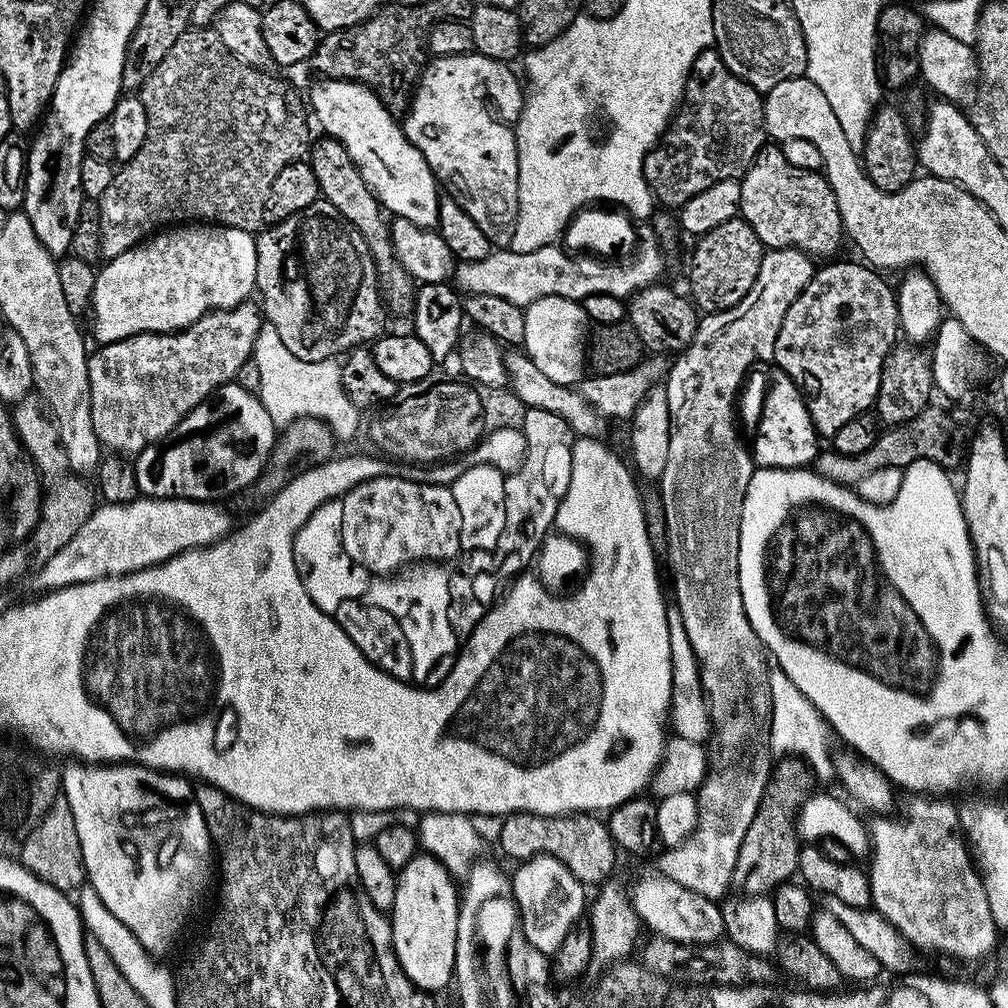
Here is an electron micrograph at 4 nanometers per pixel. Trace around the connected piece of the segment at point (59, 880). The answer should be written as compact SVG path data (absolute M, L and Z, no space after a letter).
M64 795L56 797L52 809L40 819L38 826L34 826L30 838L26 838L20 847L18 860L42 882L54 886L59 892L75 893L85 883L82 842L78 842L78 826L74 826L74 814L70 814L70 802L66 802Z

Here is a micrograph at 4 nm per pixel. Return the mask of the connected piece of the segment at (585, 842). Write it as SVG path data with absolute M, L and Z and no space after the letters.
M514 812L499 824L500 848L515 862L531 860L533 856L553 856L585 886L603 885L616 868L616 842L599 815L573 812L567 816L539 816L533 812Z

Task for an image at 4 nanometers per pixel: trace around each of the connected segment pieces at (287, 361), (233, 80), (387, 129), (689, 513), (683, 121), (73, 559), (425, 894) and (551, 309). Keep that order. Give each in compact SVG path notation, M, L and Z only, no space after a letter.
M267 322L261 323L254 359L258 362L258 374L262 374L262 386L258 395L264 404L264 409L277 426L309 416L326 422L337 441L354 440L355 432L362 428L362 420L360 423L362 412L346 394L342 386L341 365L335 359L302 362L302 358L294 358L294 354L290 354L290 350L282 346L278 330L274 330L274 326L270 326Z
M192 28L184 32L170 50L166 50L166 58L158 62L154 74L150 74L148 81L139 89L140 101L146 106L146 142L142 142L142 150L134 154L134 158L123 161L113 171L112 181L106 189L106 194L98 201L100 206L100 254L105 261L113 260L118 254L126 250L135 248L137 244L149 239L153 234L167 229L169 226L180 226L185 222L203 222L221 228L237 228L246 230L253 234L259 233L265 227L264 211L266 210L266 197L270 194L270 185L274 182L281 171L282 166L290 166L295 160L304 160L310 148L308 140L308 124L304 121L304 116L300 112L295 112L288 105L288 96L284 93L284 88L275 80L268 76L267 71L259 68L252 68L249 64L244 64L230 50L226 50L226 45L222 38L218 38L215 30L205 30L202 28Z
M320 78L312 88L312 108L316 111L316 120L325 128L329 137L341 140L362 178L370 186L376 199L384 205L392 216L401 216L419 228L436 228L438 206L441 193L436 193L438 181L430 170L426 158L406 138L401 121L388 111L388 107L377 98L375 91L365 84L356 84L353 80L329 80Z
M773 248L765 251L762 258L762 264L759 267L758 276L754 284L750 287L750 292L733 308L726 309L724 312L709 312L699 317L696 333L692 339L689 348L685 348L683 353L675 357L676 360L666 372L666 383L663 385L666 390L666 398L670 406L670 455L666 458L666 470L662 470L658 481L658 487L662 494L662 502L666 506L666 526L668 527L668 551L666 559L672 563L672 580L676 583L676 600L674 607L682 614L682 626L686 626L686 635L690 637L690 646L694 646L694 654L700 663L700 681L704 691L704 701L708 707L708 719L712 721L712 731L710 733L710 751L708 752L708 775L700 783L698 791L695 793L696 805L698 806L698 822L695 830L676 848L669 848L661 851L658 857L659 875L670 878L686 890L694 890L702 894L707 900L723 901L729 895L734 866L738 862L738 850L742 846L742 838L746 838L746 830L750 830L750 822L754 822L754 814L758 814L758 806L762 802L764 793L768 791L768 782L772 778L774 769L774 757L772 755L772 743L770 734L772 733L772 699L770 698L770 657L764 650L764 643L754 634L750 622L746 618L746 606L742 606L742 590L738 582L738 542L740 541L740 527L742 526L742 506L746 498L746 490L750 486L750 478L754 471L754 461L749 445L744 444L740 437L740 432L736 429L736 412L732 407L736 404L736 395L740 392L740 383L744 380L744 375L748 372L751 364L756 364L759 360L772 360L774 354L774 342L778 338L778 330L782 326L782 318L786 310L802 294L806 282L810 282L814 271L813 257L807 252L800 252L797 248Z
M714 50L704 51L692 63L688 71L688 81L684 83L684 95L668 127L664 129L662 142L658 142L648 151L644 159L644 177L653 197L660 200L668 210L679 210L683 204L690 202L694 194L702 194L714 182L723 180L739 180L754 162L758 150L766 143L764 130L764 96L754 86L742 82L722 62L722 58Z
M137 498L128 504L105 503L93 511L92 517L84 523L82 530L78 530L78 534L74 534L74 538L70 538L70 542L62 546L62 550L58 550L54 558L50 558L50 562L31 573L33 593L43 594L71 584L94 582L98 578L110 578L137 572L143 568L153 568L156 564L166 562L171 556L188 552L192 548L205 548L224 539L233 531L234 523L232 524L231 519L233 520L233 517L227 507L203 500Z
M418 854L396 878L392 922L392 949L396 951L402 970L418 988L437 994L453 983L454 942L458 930L460 901L454 877L434 856Z
M538 298L535 302L524 309L526 318L526 338L522 348L550 378L550 382L576 386L586 376L586 345L590 331L590 321L583 303L570 298Z

